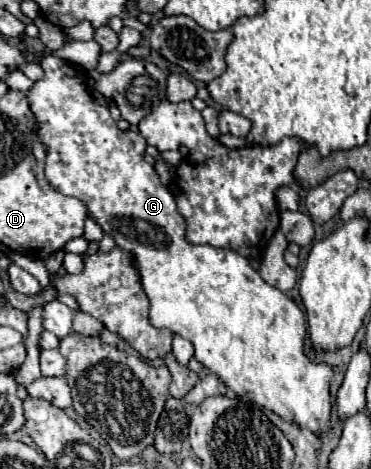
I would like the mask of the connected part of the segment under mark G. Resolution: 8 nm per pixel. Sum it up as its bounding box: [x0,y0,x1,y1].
[26,55,332,435]

